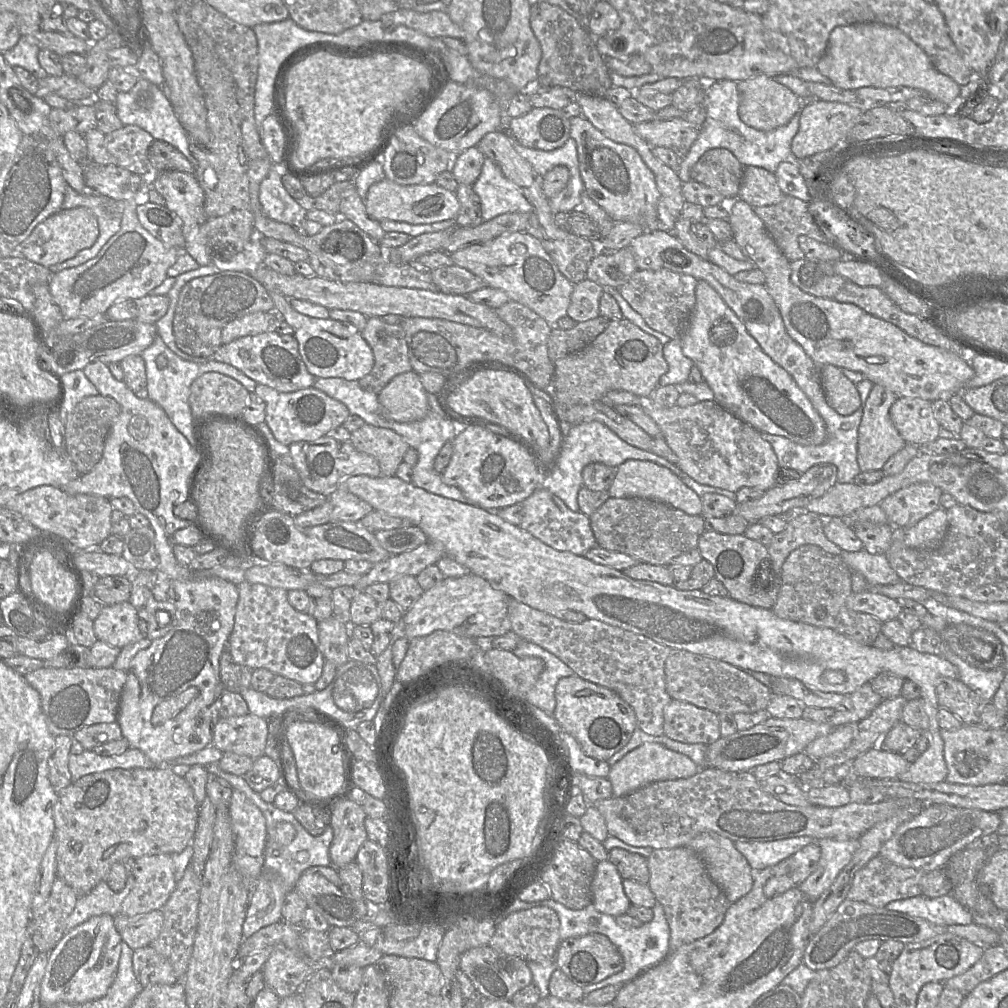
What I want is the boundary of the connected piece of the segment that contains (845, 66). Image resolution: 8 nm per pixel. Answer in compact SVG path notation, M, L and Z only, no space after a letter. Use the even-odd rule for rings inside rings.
M862 22L835 27L825 53L815 66L832 85L856 91L863 87L918 88L947 105L959 102L961 86L933 66L926 53L898 28L877 22Z

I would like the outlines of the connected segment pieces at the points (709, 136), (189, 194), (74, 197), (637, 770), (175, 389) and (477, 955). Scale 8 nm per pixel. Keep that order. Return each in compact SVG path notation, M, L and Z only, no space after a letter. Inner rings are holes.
M730 80L708 81L705 83L704 106L707 118L701 133L688 153L680 160L678 176L682 183L691 180L691 169L708 150L725 148L733 153L744 166L756 166L775 173L779 164L791 158L791 142L799 129L800 113L797 113L786 125L771 131L760 131L745 124L739 117L738 82Z
M151 170L151 177L147 178L148 191L155 189L165 199L165 206L175 212L183 222L183 236L187 252L195 261L204 267L210 264L208 254L208 241L206 238L206 215L204 212L204 192L194 174L188 174L177 170L157 172Z
M69 186L64 197L62 209L77 207L89 209L96 217L99 228L97 240L91 247L81 250L74 257L50 266L49 270L52 274L79 266L94 258L108 240L120 229L124 201L114 200L93 192L79 193Z
M652 742L644 743L626 754L611 766L607 778L612 785L613 796L621 797L653 782L689 778L699 770L700 767L688 756Z
M157 334L153 343L140 354L145 362L148 398L153 402L160 404L160 399L165 399L168 407L163 405L169 413L169 419L177 430L182 433L189 443L194 447L194 444L199 448L200 434L203 425L197 418L194 418L189 404L190 387L192 383L200 376L208 372L215 372L231 377L240 382L250 393L255 392L257 382L246 376L243 372L234 366L215 360L206 363L194 363L186 361L173 353L164 343L162 338ZM164 355L168 360L168 365L165 368L159 368L157 365L157 357Z
M488 945L465 951L461 955L459 968L470 979L478 996L493 1000L511 1001L516 992L533 982L526 960L496 951Z

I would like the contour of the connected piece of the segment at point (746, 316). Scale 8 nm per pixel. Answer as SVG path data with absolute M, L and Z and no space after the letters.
M668 249L663 253L663 267L673 272L692 276L697 281L707 282L743 322L770 323L777 315L781 315L777 304L764 285L741 282L721 267L698 257L688 249L681 251L687 260L685 257L672 256L674 253L677 251L673 249Z

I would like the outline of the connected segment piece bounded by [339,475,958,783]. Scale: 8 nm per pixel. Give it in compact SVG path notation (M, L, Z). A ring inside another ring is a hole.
M357 475L343 479L342 488L369 503L374 510L390 516L408 519L418 526L428 541L440 543L445 556L468 568L470 573L482 577L497 590L534 609L560 618L560 613L572 610L583 613L588 619L595 619L612 626L620 627L635 634L646 636L671 649L686 650L698 655L715 658L742 670L753 670L771 677L794 678L803 684L822 692L852 694L863 684L870 683L881 673L893 673L903 679L910 679L920 688L920 698L929 718L928 732L931 744L920 757L910 764L899 780L910 783L944 782L947 766L944 759L944 743L940 735L937 712L940 708L936 696L937 679L948 677L957 679L957 668L942 655L918 652L910 646L894 646L879 649L874 645L862 645L830 628L782 619L771 609L754 607L732 599L729 596L712 596L702 590L679 590L673 585L662 585L648 580L635 580L622 571L597 564L585 556L568 551L555 550L546 545L520 526L503 520L498 514L481 507L462 503L454 499L430 493L412 483L406 483L394 476L370 477Z

